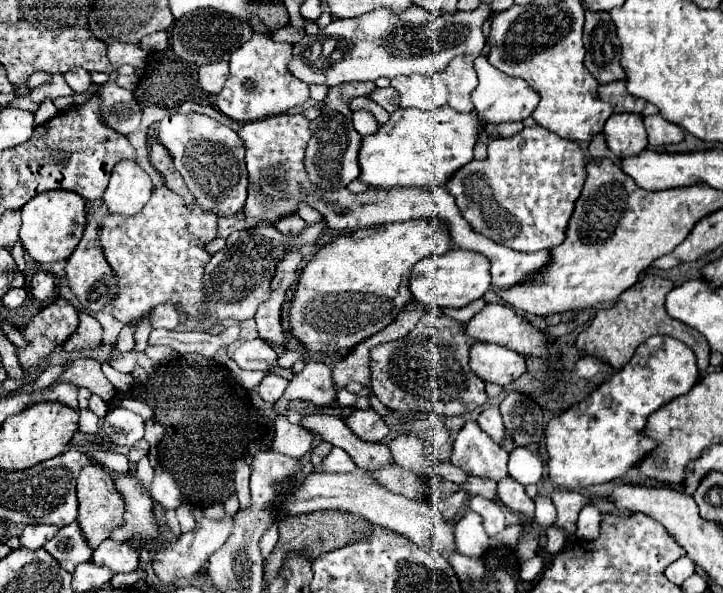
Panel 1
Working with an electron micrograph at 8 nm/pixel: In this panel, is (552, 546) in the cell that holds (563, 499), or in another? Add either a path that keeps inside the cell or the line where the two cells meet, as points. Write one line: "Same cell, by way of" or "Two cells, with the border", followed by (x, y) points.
Two cells, with the border (554, 525), (564, 529), (564, 531), (567, 531), (570, 534), (571, 539)

